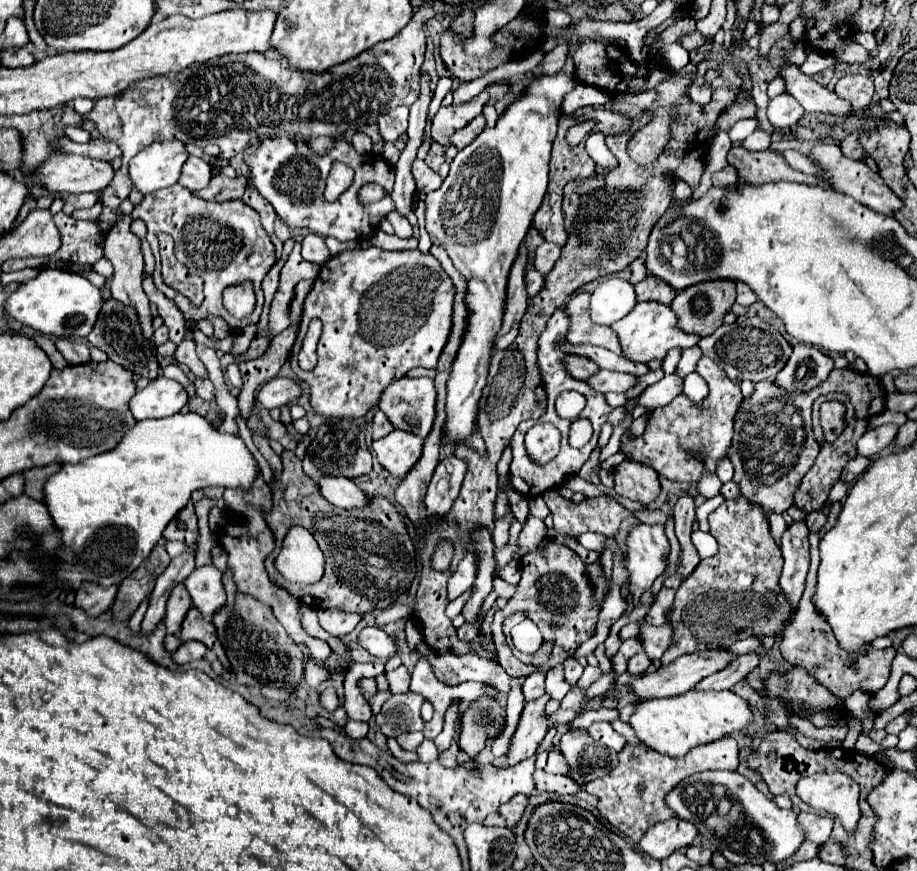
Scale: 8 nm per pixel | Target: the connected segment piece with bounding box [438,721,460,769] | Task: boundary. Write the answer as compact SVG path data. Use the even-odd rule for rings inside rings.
M458 721L456 735L452 737L450 747L448 747L444 753L438 755L438 761L440 761L444 767L448 767L448 769L456 769L456 767L460 765L460 761L458 761L458 753L460 753L460 747L458 747L458 733L460 733L460 721Z

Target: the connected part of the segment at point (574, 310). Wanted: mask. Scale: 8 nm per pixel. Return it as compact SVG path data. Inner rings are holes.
M576 291L566 303L566 311L570 317L568 341L572 345L596 345L596 347L610 349L616 355L622 355L620 339L614 333L614 329L596 325L590 319L590 293L588 291Z

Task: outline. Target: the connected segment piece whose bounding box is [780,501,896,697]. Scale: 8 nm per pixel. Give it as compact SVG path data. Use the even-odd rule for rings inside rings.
M840 501L834 503L832 511L830 511L830 517L828 517L828 523L822 527L821 531L810 533L810 557L812 557L812 563L810 563L810 573L808 573L808 579L806 579L806 591L804 591L804 595L800 599L796 619L792 619L792 623L784 631L780 649L782 649L782 655L790 663L794 663L798 667L804 667L806 671L812 671L812 675L816 675L816 679L820 679L820 683L824 683L824 687L828 687L834 695L848 697L856 689L862 689L866 693L880 691L886 685L888 677L890 677L890 665L892 665L892 659L896 655L896 649L894 647L886 647L884 651L880 651L880 649L874 649L872 645L866 645L864 653L848 653L848 651L844 651L840 647L840 643L838 643L828 619L816 609L816 605L812 601L812 595L816 591L816 571L818 571L818 565L820 565L818 543L820 543L822 535L828 529L832 529L834 523L838 521L840 509L842 509L842 503ZM848 659L852 659L852 665L846 665Z

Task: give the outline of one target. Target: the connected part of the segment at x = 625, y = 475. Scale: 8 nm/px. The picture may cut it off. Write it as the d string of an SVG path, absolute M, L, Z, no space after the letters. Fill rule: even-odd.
M622 461L614 469L614 491L622 497L638 501L642 505L650 505L660 495L658 473L652 467L640 467L640 463Z

